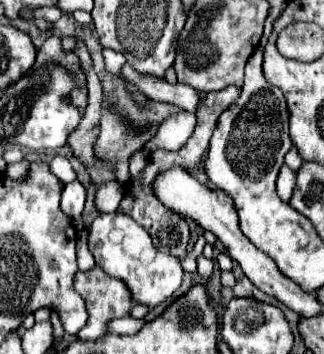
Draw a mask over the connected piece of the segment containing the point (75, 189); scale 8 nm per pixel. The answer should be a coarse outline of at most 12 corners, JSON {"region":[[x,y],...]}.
{"region":[[79,181],[63,187],[61,211],[81,217],[85,187]]}

